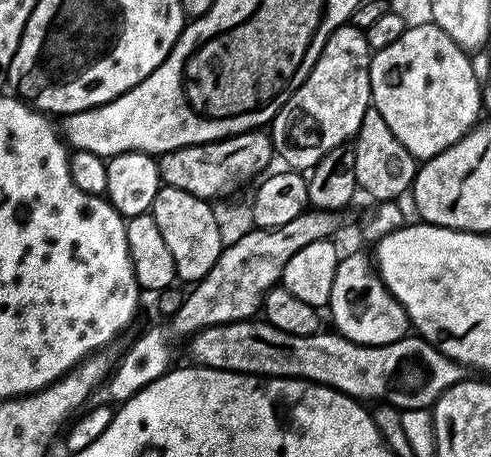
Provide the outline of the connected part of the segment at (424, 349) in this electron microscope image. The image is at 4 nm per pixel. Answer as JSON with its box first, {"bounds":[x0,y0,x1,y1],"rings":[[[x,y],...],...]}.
{"bounds":[190,319,465,410],"rings":[[[258,319],[238,320],[232,324],[209,326],[190,337],[191,356],[196,365],[226,372],[244,372],[246,376],[284,376],[290,380],[305,380],[308,384],[324,384],[333,390],[352,396],[360,402],[386,402],[394,404],[400,410],[430,409],[439,395],[465,379],[465,369],[453,358],[441,354],[428,340],[418,334],[402,336],[397,342],[385,346],[358,344],[349,338],[340,336],[334,330],[320,330],[312,336],[285,334]]]}

